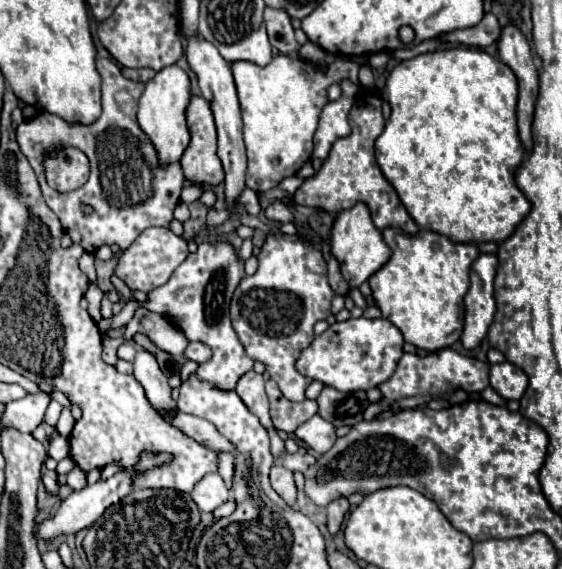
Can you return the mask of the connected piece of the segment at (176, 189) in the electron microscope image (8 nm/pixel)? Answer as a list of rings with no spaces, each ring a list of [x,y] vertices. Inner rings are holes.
[[[97,59],[97,69],[103,79],[103,113],[93,125],[69,125],[57,115],[39,113],[17,127],[17,143],[35,169],[47,205],[59,217],[73,243],[89,253],[95,253],[101,245],[113,243],[127,249],[145,229],[169,227],[185,183],[181,163],[159,165],[153,143],[137,123],[137,101],[145,85],[141,81],[125,79],[113,59]],[[61,147],[81,149],[91,163],[89,181],[71,193],[59,193],[45,181],[43,155]],[[83,205],[93,207],[93,211],[83,213]]]

